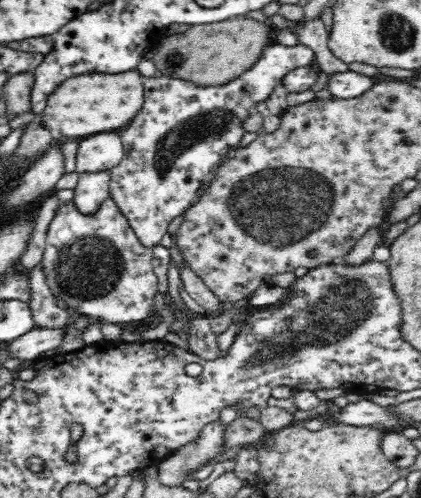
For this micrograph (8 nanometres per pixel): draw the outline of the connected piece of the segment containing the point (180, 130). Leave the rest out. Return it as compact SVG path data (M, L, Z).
M270 44L263 51L260 60L236 80L222 86L206 86L202 88L190 81L177 78L144 79L144 104L138 116L120 130L124 156L123 159L109 170L110 196L119 206L129 225L133 228L140 242L147 248L160 245L162 236L168 232L170 222L182 212L188 210L196 199L196 192L206 178L211 168L215 168L227 150L238 144L242 138L241 123L251 114L256 113L256 104L264 100L276 86L277 81L286 76L291 70L308 66L316 60L312 48L296 44Z

